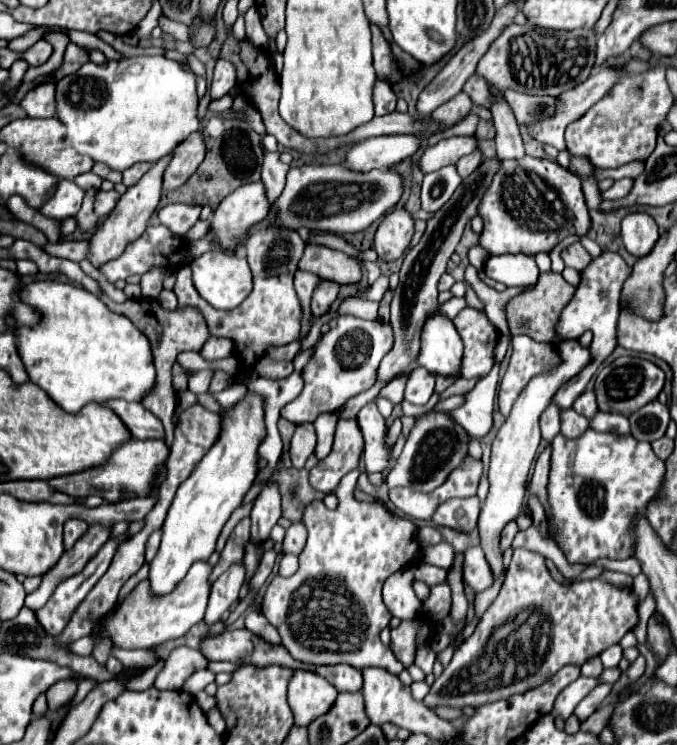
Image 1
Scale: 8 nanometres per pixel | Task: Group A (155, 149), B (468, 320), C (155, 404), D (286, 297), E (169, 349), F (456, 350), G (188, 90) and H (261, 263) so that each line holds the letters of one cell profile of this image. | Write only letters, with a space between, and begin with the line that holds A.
A G
B
C E
D H
F

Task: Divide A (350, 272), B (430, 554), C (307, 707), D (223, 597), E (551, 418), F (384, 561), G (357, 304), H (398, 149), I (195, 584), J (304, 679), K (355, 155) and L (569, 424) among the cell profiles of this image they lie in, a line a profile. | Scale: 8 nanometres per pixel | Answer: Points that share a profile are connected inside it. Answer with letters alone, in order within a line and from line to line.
A
B
C J
D
E
F
G
H K
I
L

